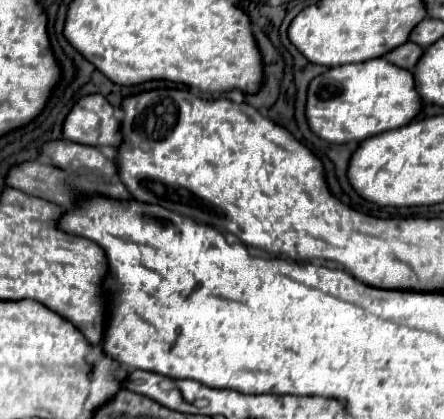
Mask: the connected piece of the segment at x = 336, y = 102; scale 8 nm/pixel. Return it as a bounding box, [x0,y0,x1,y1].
[306,59,422,143]

